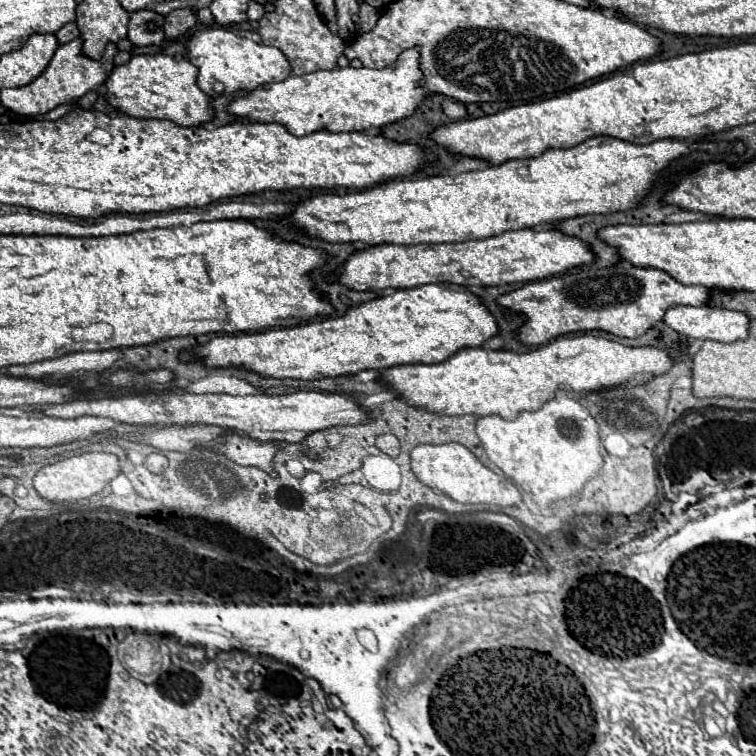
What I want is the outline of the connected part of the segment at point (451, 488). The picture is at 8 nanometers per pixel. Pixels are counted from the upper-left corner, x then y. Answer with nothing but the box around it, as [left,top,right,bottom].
[410,444,522,506]

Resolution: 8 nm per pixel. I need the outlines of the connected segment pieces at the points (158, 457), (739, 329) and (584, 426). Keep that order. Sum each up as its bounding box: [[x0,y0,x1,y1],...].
[[146,452,168,474],[664,306,750,342],[476,390,602,508]]

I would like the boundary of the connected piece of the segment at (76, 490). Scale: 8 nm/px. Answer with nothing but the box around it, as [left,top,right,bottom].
[34,452,120,502]

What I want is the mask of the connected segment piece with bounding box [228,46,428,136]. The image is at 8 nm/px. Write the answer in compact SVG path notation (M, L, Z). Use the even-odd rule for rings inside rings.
M408 48L386 68L334 68L318 70L304 76L288 76L282 82L264 84L244 98L236 98L228 110L254 122L280 122L294 136L314 130L372 130L388 126L400 118L412 116L428 96L422 84L420 48Z

